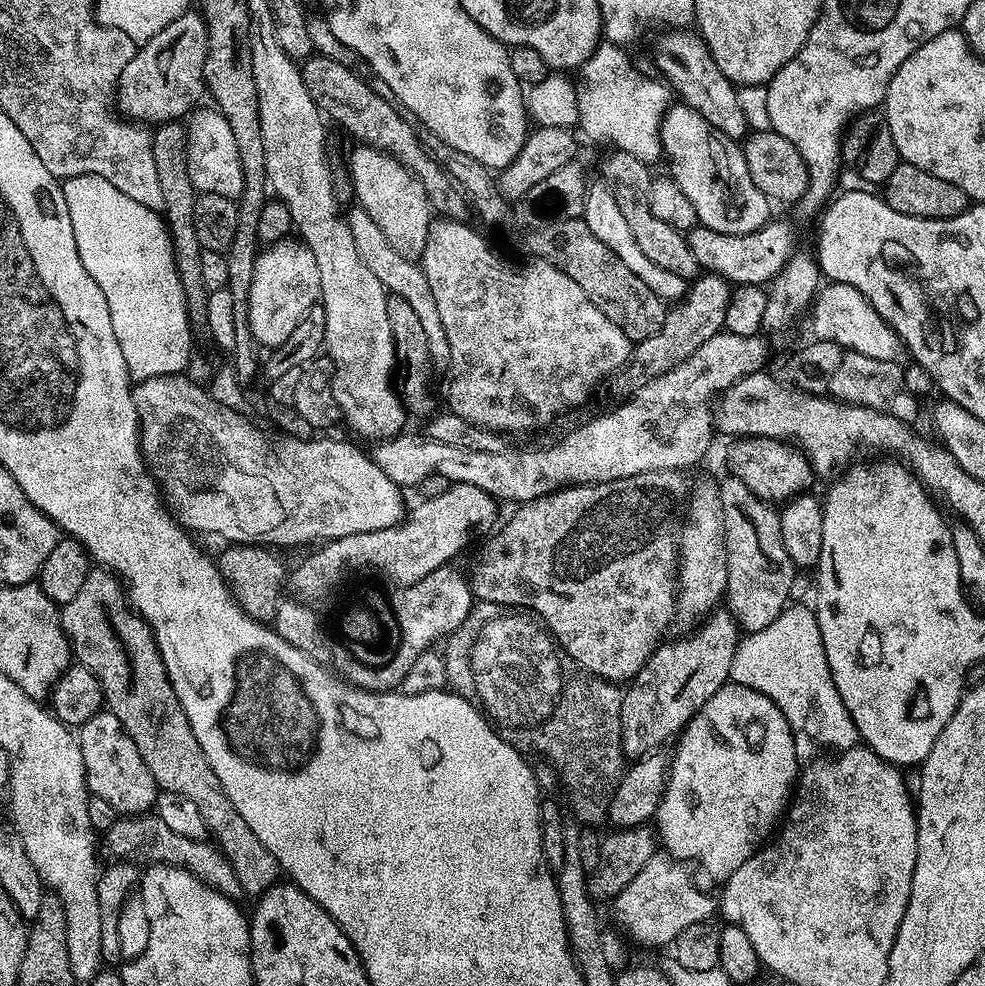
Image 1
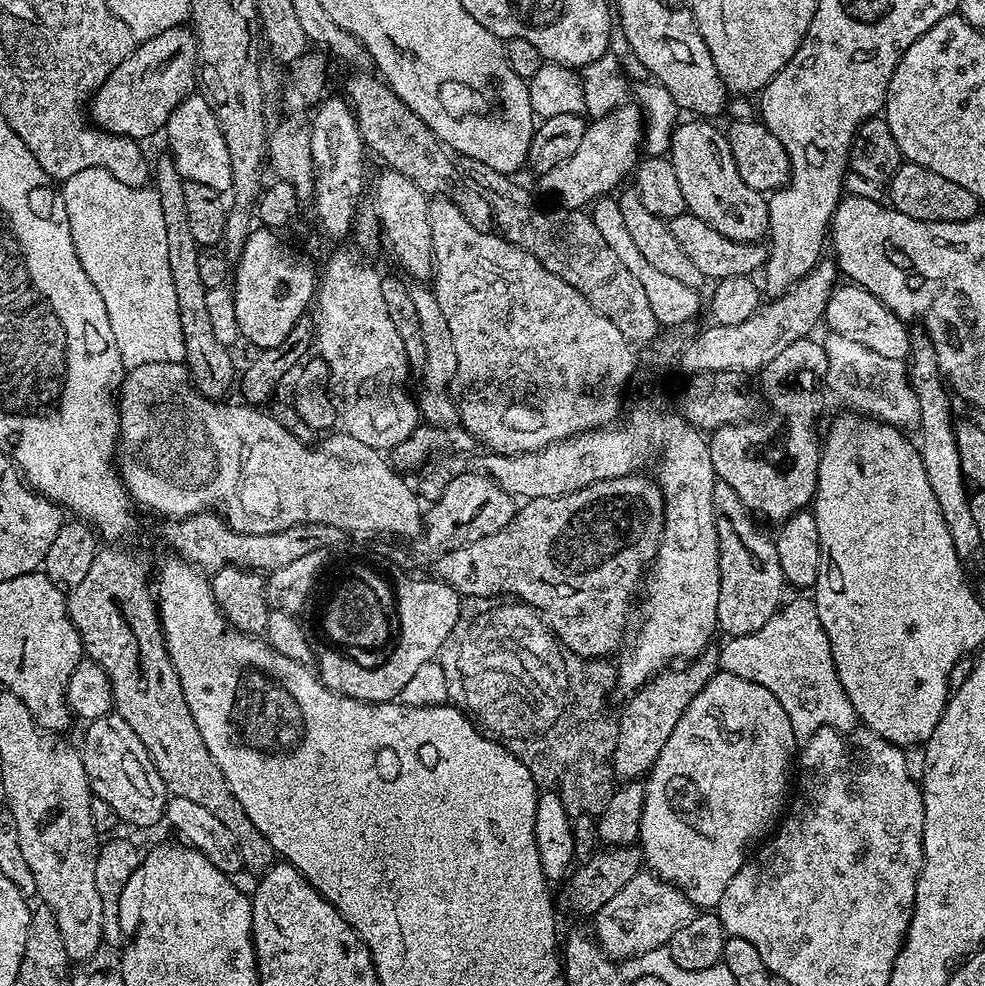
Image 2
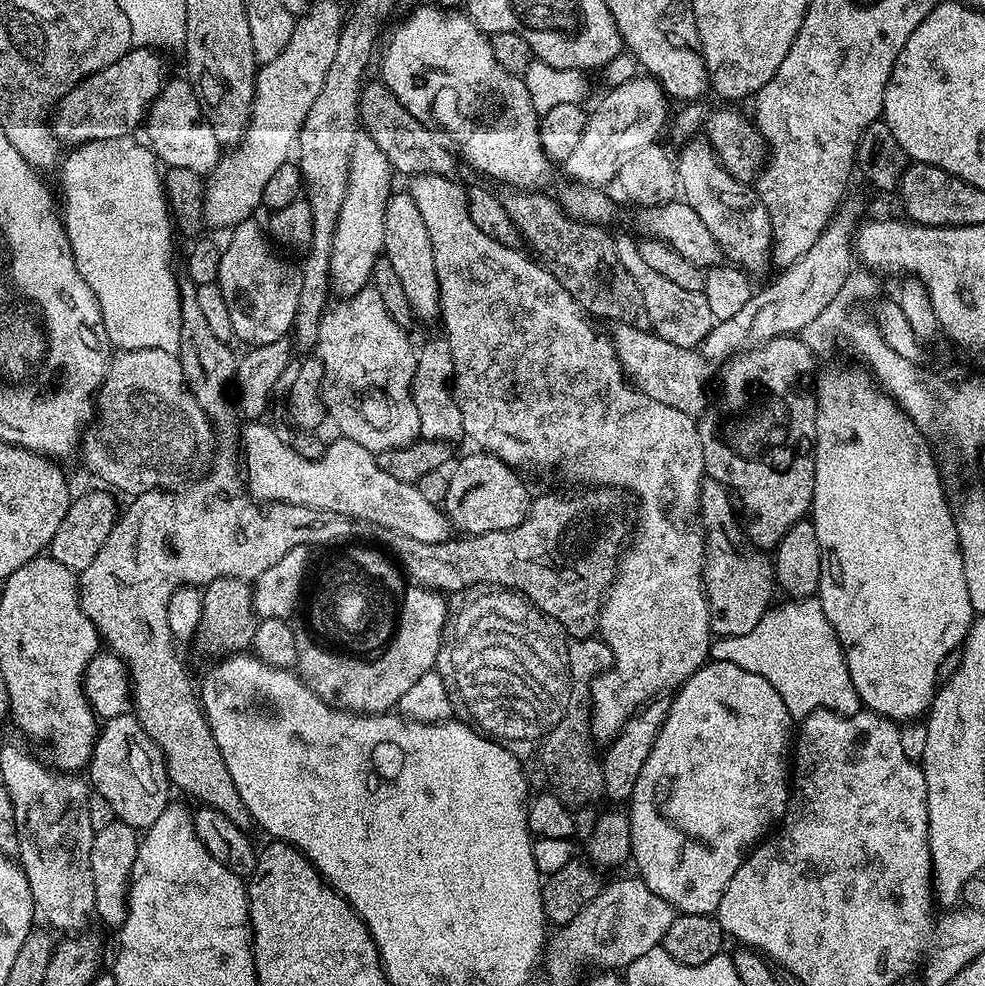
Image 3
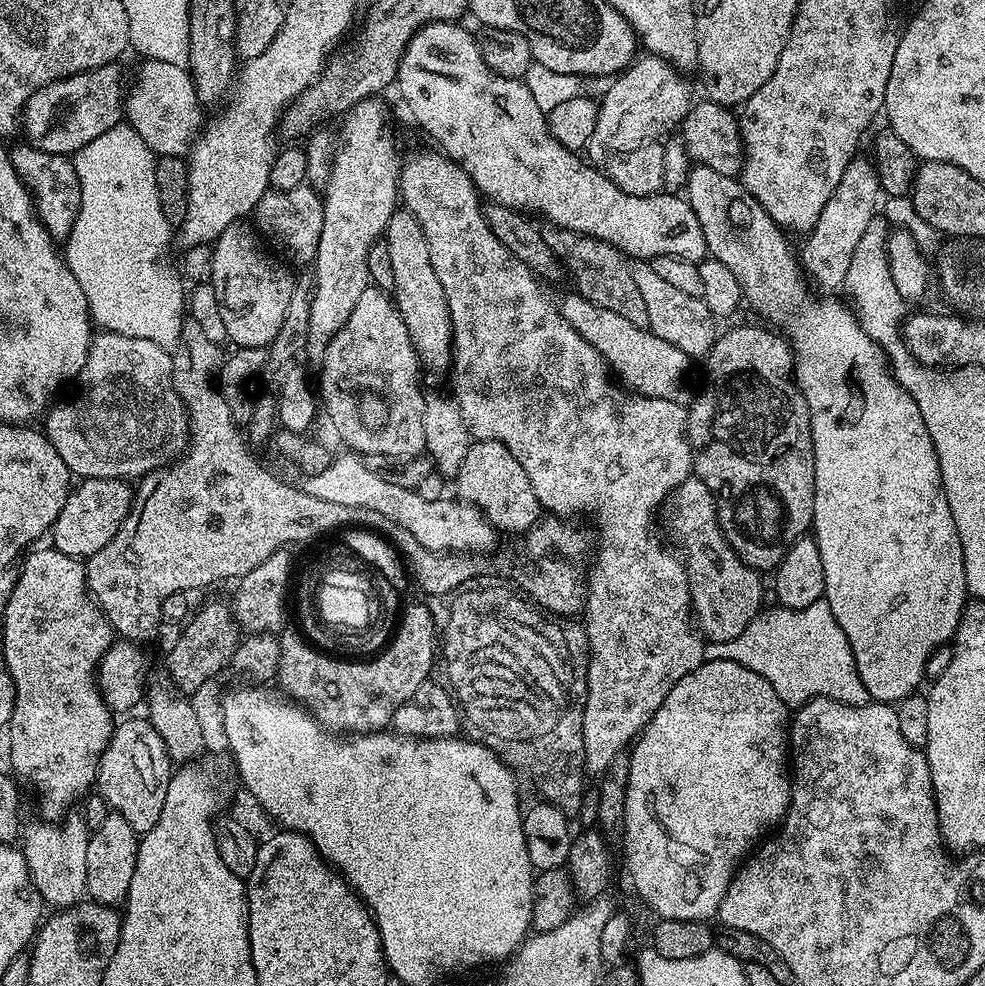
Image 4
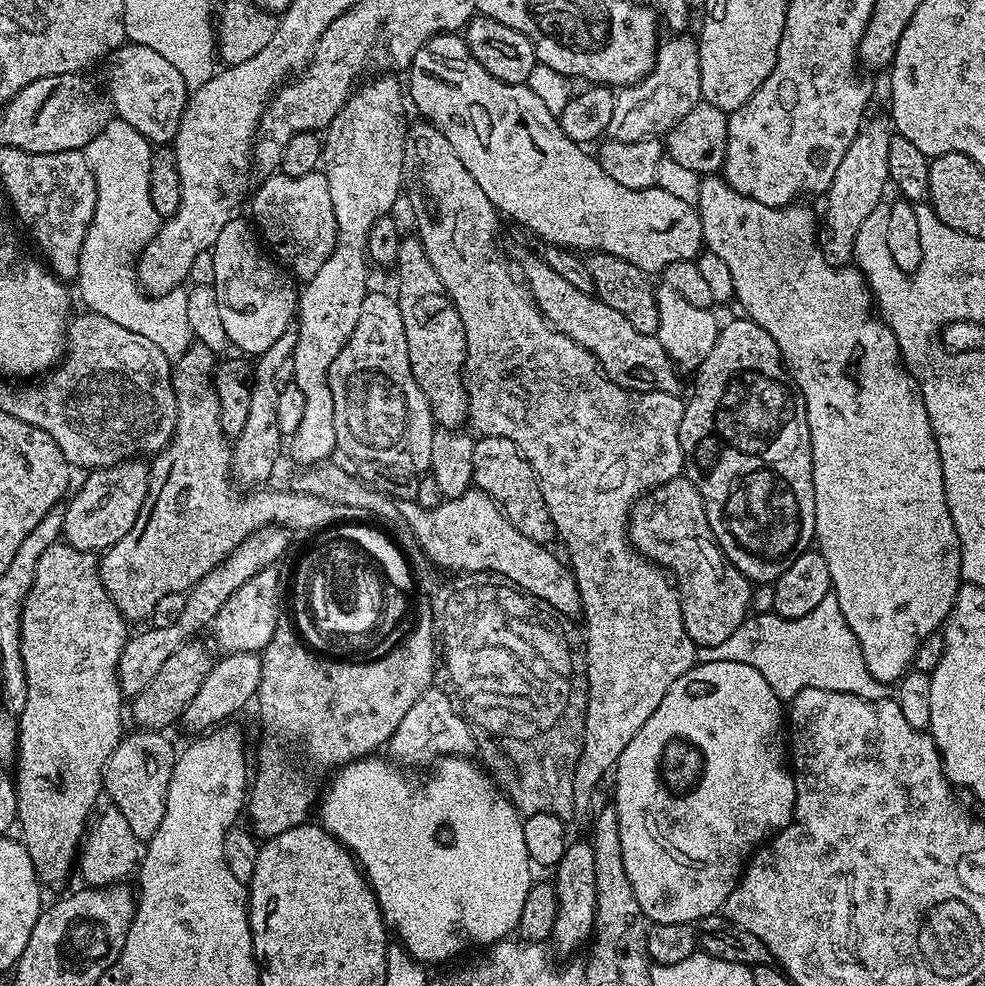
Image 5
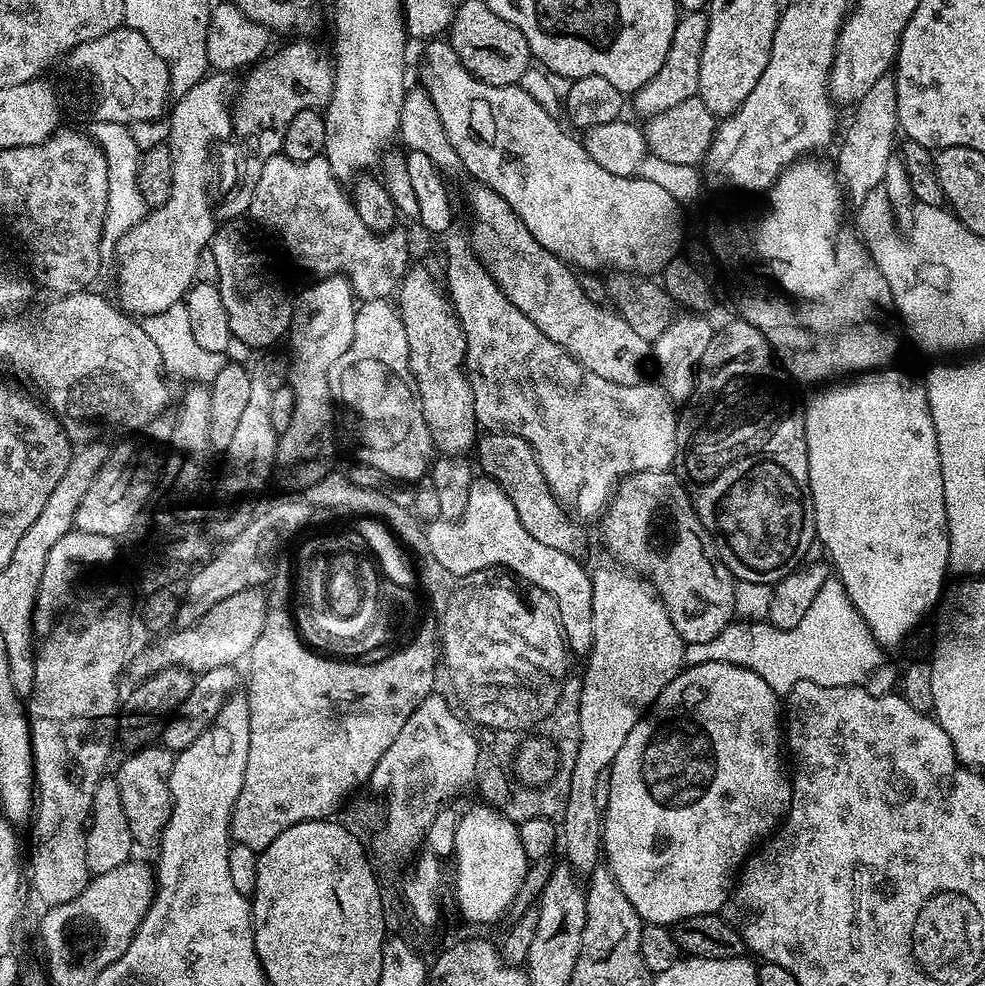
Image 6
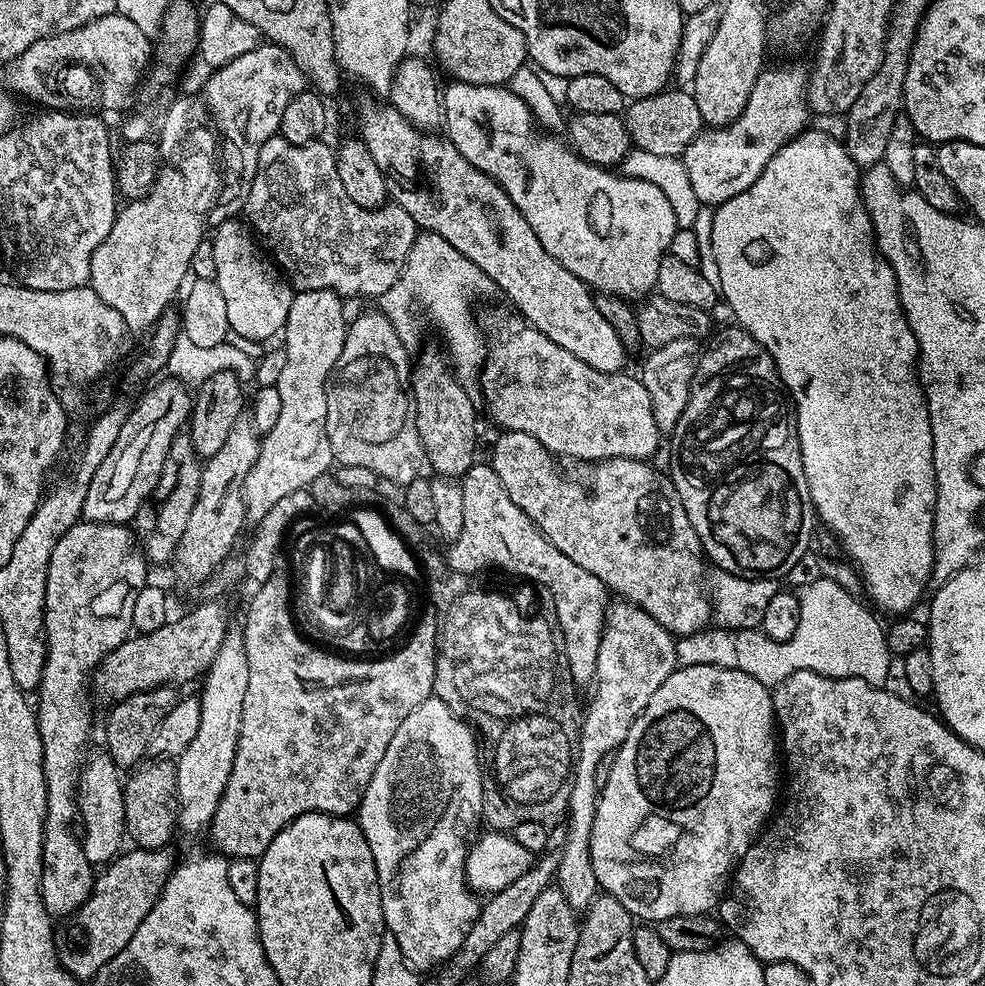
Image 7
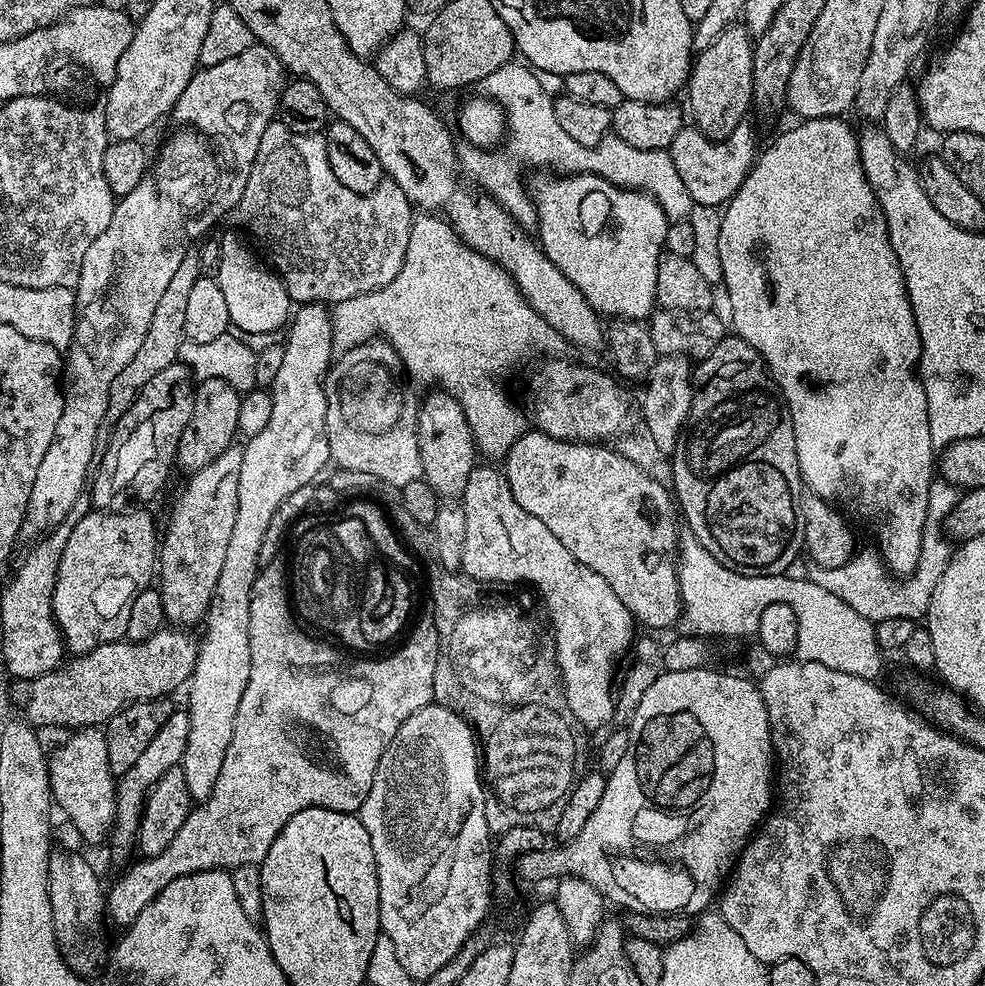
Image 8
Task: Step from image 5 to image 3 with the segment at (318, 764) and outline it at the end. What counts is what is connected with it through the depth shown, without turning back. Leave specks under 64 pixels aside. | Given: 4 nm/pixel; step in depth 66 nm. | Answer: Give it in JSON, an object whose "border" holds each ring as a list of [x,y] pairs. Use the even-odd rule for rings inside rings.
{"border":[[[408,586],[402,599],[396,634],[379,655],[357,658],[329,650],[319,643],[301,643],[296,649],[295,671],[307,688],[327,704],[350,712],[391,713],[399,705],[402,694],[406,694],[406,690],[410,690],[422,674],[437,667],[440,648],[446,640],[446,625],[450,620],[448,604],[444,600],[447,599],[441,593]]]}

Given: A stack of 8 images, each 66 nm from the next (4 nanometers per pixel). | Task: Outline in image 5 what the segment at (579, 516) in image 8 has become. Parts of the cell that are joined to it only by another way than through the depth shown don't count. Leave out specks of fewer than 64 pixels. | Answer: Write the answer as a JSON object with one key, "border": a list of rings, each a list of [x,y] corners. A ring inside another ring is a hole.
{"border":[[[480,436],[472,445],[474,450],[474,474],[472,483],[480,491],[485,492],[504,512],[505,518],[518,530],[518,534],[526,534],[540,545],[547,545],[548,539],[556,536],[556,528],[552,525],[552,515],[548,512],[546,502],[542,498],[540,479],[534,474],[530,462],[510,442],[510,438],[497,436]],[[681,474],[639,496],[628,513],[633,548],[664,569],[680,593],[682,622],[697,646],[719,646],[750,614],[753,585],[724,557],[706,518],[702,494]]]}

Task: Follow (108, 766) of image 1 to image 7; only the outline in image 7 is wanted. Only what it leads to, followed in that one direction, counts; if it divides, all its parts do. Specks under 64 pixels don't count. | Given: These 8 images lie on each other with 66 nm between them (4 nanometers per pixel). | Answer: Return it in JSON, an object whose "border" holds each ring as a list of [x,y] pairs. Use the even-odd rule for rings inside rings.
{"border":[[[152,758],[141,763],[123,781],[124,822],[131,843],[137,848],[168,848],[172,835],[178,832],[178,801],[176,799],[176,760]]]}

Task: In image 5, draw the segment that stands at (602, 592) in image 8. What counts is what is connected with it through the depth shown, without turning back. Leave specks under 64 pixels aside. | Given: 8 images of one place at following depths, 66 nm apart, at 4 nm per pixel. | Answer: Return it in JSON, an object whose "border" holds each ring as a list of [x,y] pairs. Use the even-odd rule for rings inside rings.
{"border":[[[473,486],[457,500],[445,500],[433,508],[418,506],[415,500],[401,500],[398,505],[406,526],[437,569],[449,568],[452,574],[499,574],[537,601],[545,600],[562,615],[581,615],[580,591],[571,567],[554,553],[547,552],[547,547],[526,538],[526,534],[518,534],[503,510],[479,488]]]}

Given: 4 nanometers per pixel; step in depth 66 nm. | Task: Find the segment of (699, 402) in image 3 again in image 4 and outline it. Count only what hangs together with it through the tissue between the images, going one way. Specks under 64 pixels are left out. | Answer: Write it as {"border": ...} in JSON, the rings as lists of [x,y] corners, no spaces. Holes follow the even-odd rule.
{"border":[[[571,295],[559,301],[560,312],[566,322],[570,322],[570,326],[574,326],[574,330],[578,330],[578,334],[582,334],[582,338],[602,354],[615,379],[629,393],[649,396],[651,400],[666,398],[670,402],[689,399],[684,379],[688,376],[690,357],[685,352],[678,350],[678,346],[670,346],[666,338],[658,338],[654,333],[634,326],[634,322],[622,318],[622,314],[598,306],[587,296]]]}

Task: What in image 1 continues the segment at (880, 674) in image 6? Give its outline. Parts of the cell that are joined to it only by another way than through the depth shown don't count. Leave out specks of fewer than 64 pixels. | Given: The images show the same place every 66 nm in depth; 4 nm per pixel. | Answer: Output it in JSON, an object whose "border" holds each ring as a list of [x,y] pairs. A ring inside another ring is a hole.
{"border":[[[789,603],[770,626],[747,633],[734,650],[730,680],[766,694],[786,714],[792,733],[801,741],[836,748],[832,750],[857,747],[860,732],[838,694],[838,686],[834,686],[822,646],[822,630],[818,630],[818,618],[809,605]]]}

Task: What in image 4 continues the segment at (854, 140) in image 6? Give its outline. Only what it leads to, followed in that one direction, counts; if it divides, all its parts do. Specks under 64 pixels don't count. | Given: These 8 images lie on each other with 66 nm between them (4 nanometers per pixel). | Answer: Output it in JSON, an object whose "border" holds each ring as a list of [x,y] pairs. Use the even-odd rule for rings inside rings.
{"border":[[[863,154],[853,156],[842,174],[842,182],[838,182],[838,190],[834,190],[830,202],[822,206],[818,222],[807,233],[804,252],[802,248],[799,253],[798,259],[809,281],[812,279],[820,288],[836,288],[845,283],[850,258],[854,258],[854,250],[862,234],[866,234],[866,226],[877,219],[876,199],[881,199],[881,196],[878,174],[871,159]]]}

